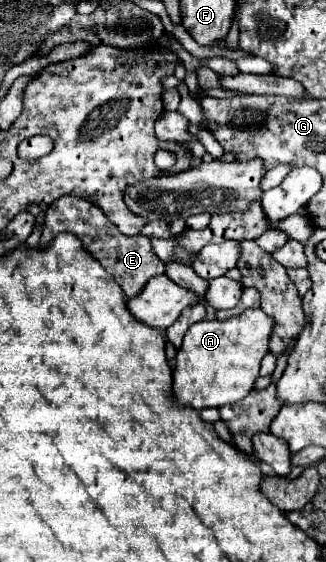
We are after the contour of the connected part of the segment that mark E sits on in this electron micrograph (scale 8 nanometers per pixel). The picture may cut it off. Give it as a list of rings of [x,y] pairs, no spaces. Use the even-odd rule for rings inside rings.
[[[63,197],[63,199],[57,199],[51,207],[47,207],[39,247],[49,247],[51,239],[57,233],[63,233],[63,231],[73,231],[79,237],[79,241],[83,243],[87,253],[91,253],[103,265],[103,269],[109,275],[113,275],[113,279],[121,285],[121,289],[125,291],[125,295],[129,299],[139,295],[139,291],[143,291],[145,283],[151,277],[155,277],[159,273],[165,273],[165,265],[153,253],[149,237],[143,237],[143,235],[127,237],[127,235],[123,235],[115,225],[109,225],[103,211],[99,211],[99,207],[95,207],[87,199]]]

